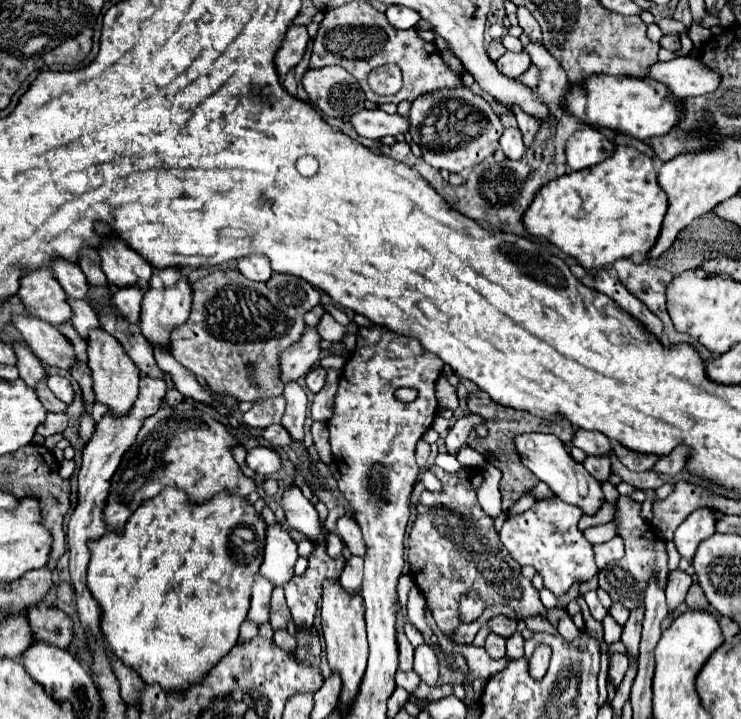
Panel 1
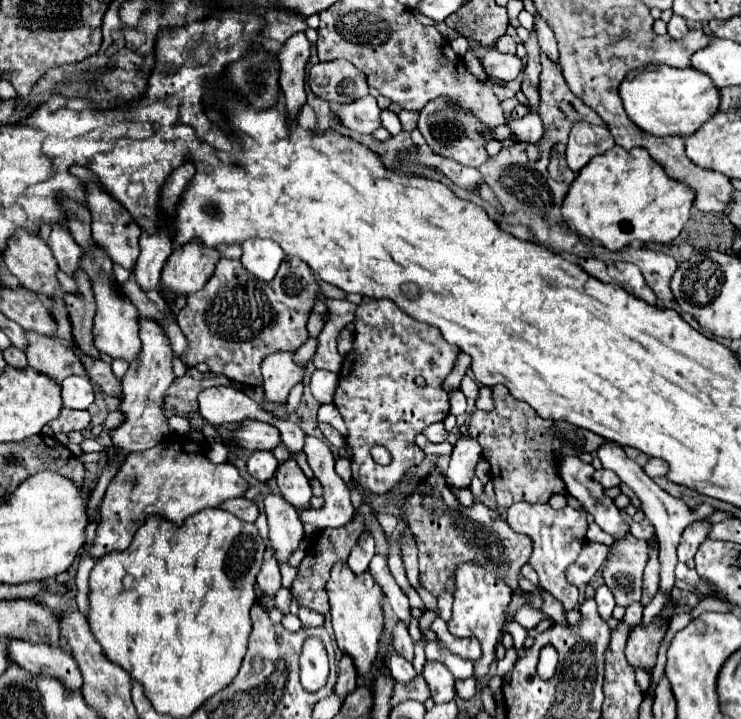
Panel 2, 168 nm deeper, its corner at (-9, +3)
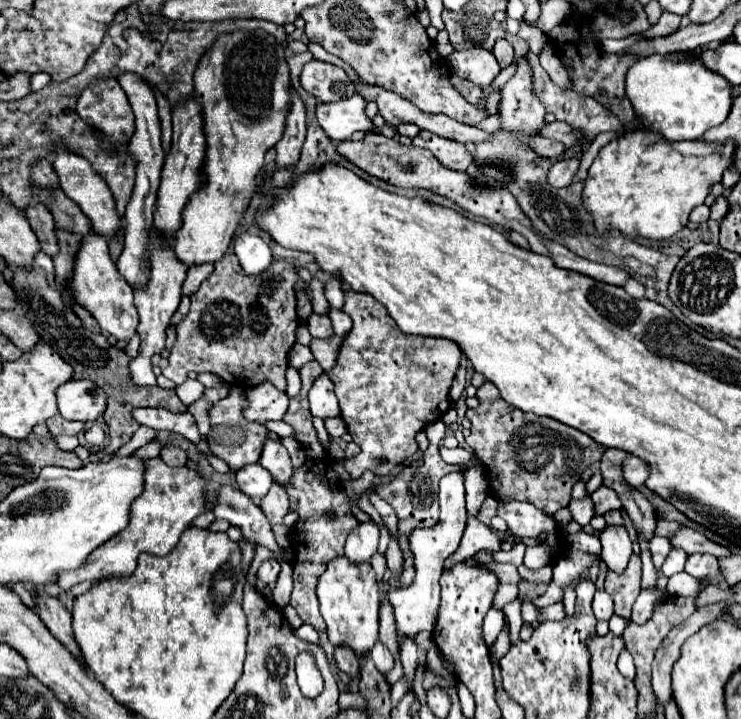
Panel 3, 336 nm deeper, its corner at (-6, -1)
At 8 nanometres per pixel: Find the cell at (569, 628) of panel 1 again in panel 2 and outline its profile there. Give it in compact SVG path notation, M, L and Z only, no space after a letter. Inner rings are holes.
M538 585L538 589L540 589L542 601L544 601L544 605L542 605L542 613L544 613L544 615L548 615L548 617L552 617L556 623L566 623L562 605L558 605L558 601L556 601L548 591L544 591L540 585Z

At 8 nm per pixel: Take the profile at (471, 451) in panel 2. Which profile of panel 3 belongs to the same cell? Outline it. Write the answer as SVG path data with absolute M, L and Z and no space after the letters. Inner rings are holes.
M455 471L441 479L439 489L439 505L441 505L441 519L433 529L415 529L411 533L411 551L415 555L415 581L409 587L389 587L387 599L393 605L395 621L397 621L397 635L409 635L415 637L419 631L433 631L437 621L437 609L439 609L439 577L443 573L443 563L449 555L453 555L459 547L465 521L467 521L467 509L465 509L465 473Z

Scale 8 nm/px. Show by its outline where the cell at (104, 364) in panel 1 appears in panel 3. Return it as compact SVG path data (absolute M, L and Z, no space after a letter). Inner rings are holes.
M91 233L81 241L81 249L75 259L75 271L73 279L69 283L69 291L75 297L75 301L85 307L99 323L103 331L117 337L117 341L129 343L137 335L139 315L135 313L133 305L133 289L127 285L127 281L119 275L117 267L109 259L107 239Z

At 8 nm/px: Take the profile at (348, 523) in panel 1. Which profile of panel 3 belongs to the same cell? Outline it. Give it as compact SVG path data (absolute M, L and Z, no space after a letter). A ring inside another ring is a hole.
M403 637L401 639L401 661L403 661L403 669L405 669L405 675L413 681L413 675L415 675L415 667L417 667L417 645L415 641L411 641L411 637Z

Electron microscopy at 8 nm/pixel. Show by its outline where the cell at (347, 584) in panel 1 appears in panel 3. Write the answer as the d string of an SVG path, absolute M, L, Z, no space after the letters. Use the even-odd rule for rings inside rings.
M367 521L357 529L353 529L353 533L347 537L345 557L355 565L365 563L377 551L377 543L379 543L379 527L373 521Z

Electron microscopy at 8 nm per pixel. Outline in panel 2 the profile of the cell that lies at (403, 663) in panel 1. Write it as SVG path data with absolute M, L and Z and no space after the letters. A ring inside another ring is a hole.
M396 623L394 631L392 631L392 647L396 653L400 653L406 661L412 661L414 657L414 643L410 639L408 627L404 627L402 623Z

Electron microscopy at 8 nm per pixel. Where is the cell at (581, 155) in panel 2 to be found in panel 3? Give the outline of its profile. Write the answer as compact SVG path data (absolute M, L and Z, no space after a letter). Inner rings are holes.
M579 157L561 159L561 161L557 161L557 163L551 167L547 181L549 181L549 185L553 185L553 187L567 187L567 185L571 185L577 169L579 169Z

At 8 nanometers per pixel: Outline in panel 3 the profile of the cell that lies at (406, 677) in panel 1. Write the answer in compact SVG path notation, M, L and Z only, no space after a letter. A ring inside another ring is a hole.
M377 643L373 649L371 649L371 657L375 661L375 667L387 675L391 669L393 669L393 655L389 653L389 649L383 645L383 643Z

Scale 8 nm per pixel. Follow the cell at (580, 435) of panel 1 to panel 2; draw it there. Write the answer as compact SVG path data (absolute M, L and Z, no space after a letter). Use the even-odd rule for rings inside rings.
M614 443L602 445L602 449L598 449L598 457L600 457L604 469L614 471L614 473L620 477L620 481L626 483L626 485L636 493L636 497L638 497L640 503L642 503L640 509L644 511L646 519L654 525L654 529L656 529L656 539L658 539L658 543L660 543L660 567L662 567L662 569L660 569L660 577L662 577L660 589L662 589L662 591L670 591L670 589L674 587L674 581L676 581L676 577L674 577L674 567L676 567L678 561L676 561L674 553L676 553L676 547L678 547L678 541L680 541L682 531L684 531L690 523L708 517L714 509L712 509L710 505L690 507L690 505L686 505L682 499L676 499L676 497L668 495L668 493L666 493L664 489L660 489L650 477L646 477L646 473L642 471L642 467L640 467L638 463L634 463L634 461L630 461L630 459L626 457L626 453L624 453L622 447L618 447L618 445L614 445Z

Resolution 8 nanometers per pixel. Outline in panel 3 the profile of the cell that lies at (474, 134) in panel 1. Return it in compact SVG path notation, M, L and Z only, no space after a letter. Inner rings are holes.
M425 129L419 131L419 135L413 139L413 145L429 149L439 159L439 163L443 163L447 169L467 171L473 165L473 155L461 143L451 139L441 139L431 131Z

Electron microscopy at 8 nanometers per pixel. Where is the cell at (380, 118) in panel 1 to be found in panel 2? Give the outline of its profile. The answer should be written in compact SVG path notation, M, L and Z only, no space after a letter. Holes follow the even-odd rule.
M372 95L336 109L340 123L358 133L374 133L380 127L380 107Z

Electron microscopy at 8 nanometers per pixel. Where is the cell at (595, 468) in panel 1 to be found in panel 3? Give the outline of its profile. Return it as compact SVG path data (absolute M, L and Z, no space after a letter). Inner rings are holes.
M601 485L597 491L591 493L591 499L595 503L595 515L603 515L609 509L621 509L621 501L613 489L607 489Z

